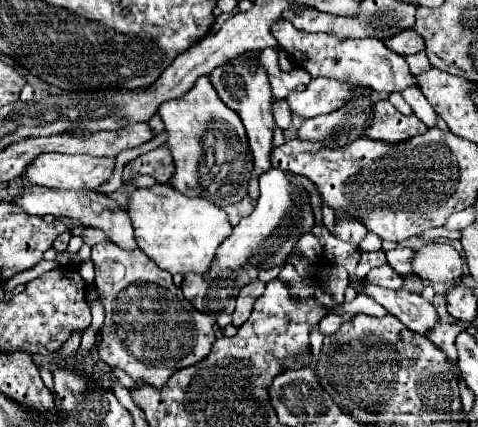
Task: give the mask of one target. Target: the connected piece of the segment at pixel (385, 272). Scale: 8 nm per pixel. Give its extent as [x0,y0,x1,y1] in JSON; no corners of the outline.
[365,264,403,290]

